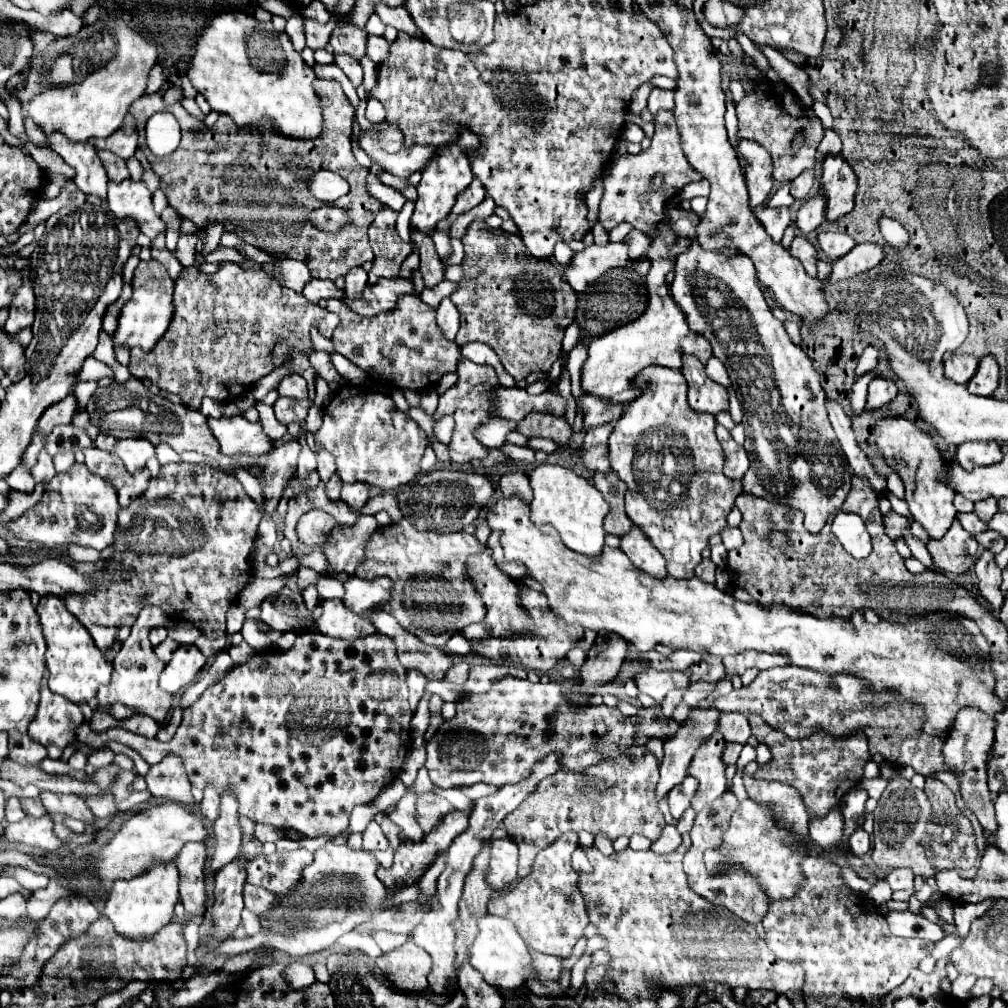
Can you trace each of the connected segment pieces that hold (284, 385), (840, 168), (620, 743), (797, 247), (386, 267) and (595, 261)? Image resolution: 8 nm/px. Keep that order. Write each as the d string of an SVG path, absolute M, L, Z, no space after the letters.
M292 373L284 377L278 385L278 393L282 397L292 397L292 399L308 399L308 383L304 377Z
M826 155L822 165L822 193L828 197L828 219L840 219L854 207L858 177L842 155Z
M510 675L492 681L488 693L465 694L456 704L455 718L458 724L448 723L450 728L458 727L456 739L432 737L426 743L426 769L436 787L474 785L478 781L516 783L528 777L528 769L550 753L558 753L562 769L582 773L606 757L616 759L636 745L646 747L653 737L668 741L680 728L673 718L662 715L660 707L640 709L634 716L624 716L606 705L574 707L560 693L560 683L530 683Z
M796 237L794 241L792 241L792 245L790 245L790 253L796 257L796 259L800 259L802 261L802 265L804 265L804 269L806 269L806 273L810 275L810 277L816 277L816 261L818 261L818 251L816 251L816 247L808 241L808 239L804 239L804 237Z
M382 206L368 228L369 243L374 249L374 267L370 269L370 285L376 283L372 273L398 273L400 265L412 253L412 245L398 237L395 223L398 212Z
M606 243L606 245L590 245L580 253L574 253L572 263L566 267L566 281L576 293L586 291L588 285L598 281L610 269L624 267L630 261L628 243Z

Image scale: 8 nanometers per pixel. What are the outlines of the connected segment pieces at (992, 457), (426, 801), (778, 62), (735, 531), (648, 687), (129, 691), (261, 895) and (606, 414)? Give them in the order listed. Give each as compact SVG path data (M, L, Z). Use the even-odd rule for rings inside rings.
M962 443L956 449L956 459L964 469L972 471L974 467L998 463L1002 459L1002 449L998 443Z
M422 795L418 799L418 823L424 829L424 833L430 833L430 829L440 825L440 821L448 813L452 813L452 809L454 807L438 795Z
M758 47L766 59L770 61L770 65L778 71L778 75L782 77L782 81L798 95L798 99L804 103L804 105L812 105L814 103L814 97L810 95L810 83L808 83L808 75L802 67L794 65L792 61L788 61L784 57L784 53L772 49L772 47Z
M726 527L722 529L722 543L726 549L738 549L742 545L742 533L738 527Z
M646 669L634 677L636 687L660 703L668 691L684 689L690 685L690 671L656 671Z
M146 605L138 614L137 620L131 628L130 637L124 641L122 649L118 651L116 659L112 661L112 681L110 685L106 687L108 689L108 699L114 701L114 703L122 703L134 711L138 711L140 715L148 715L152 717L156 723L162 723L168 719L168 711L170 711L170 695L164 693L160 687L158 687L158 675L162 673L164 669L164 663L160 659L156 659L154 651L152 651L152 645L148 641L148 633L154 626L170 624L172 628L172 634L179 634L179 641L185 644L193 644L194 641L203 635L203 632L195 627L186 629L186 636L183 634L183 629L177 628L177 620L169 619L158 606Z
M246 883L244 885L244 905L252 913L264 913L274 903L274 893L268 893L264 887Z
M580 395L576 399L576 409L582 411L582 419L584 419L586 429L608 423L608 421L616 421L622 415L622 405L604 403L602 399L592 397L592 395L586 395L586 397Z

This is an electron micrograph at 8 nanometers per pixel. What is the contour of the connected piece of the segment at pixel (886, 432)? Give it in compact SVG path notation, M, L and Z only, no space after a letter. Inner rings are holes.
M890 415L878 419L874 423L876 447L884 459L896 463L896 471L900 473L905 486L905 500L914 521L918 521L930 537L940 539L952 525L956 517L956 507L952 503L954 495L952 487L948 485L948 475L944 473L944 457L938 451L932 435L920 429L914 421L904 415Z

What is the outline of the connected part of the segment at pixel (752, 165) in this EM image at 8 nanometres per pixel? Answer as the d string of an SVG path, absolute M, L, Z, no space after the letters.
M742 139L738 145L738 151L746 157L748 167L746 167L746 185L750 193L750 207L762 205L770 191L772 191L772 161L766 153L764 147L760 147L754 141Z

